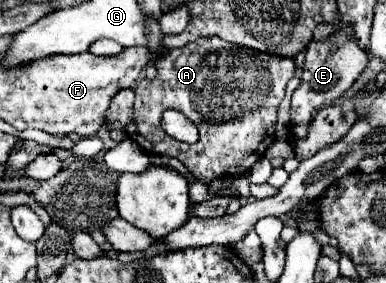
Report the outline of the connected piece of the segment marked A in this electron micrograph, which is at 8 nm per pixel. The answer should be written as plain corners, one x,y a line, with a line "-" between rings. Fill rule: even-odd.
215,36
215,38
201,38
189,42
183,48
173,48
171,52
155,60
155,68
157,68
157,76
153,80
143,78
135,86
135,108
133,108
131,124
125,128
127,136
135,140
147,154
179,158
199,180
211,182
215,178
245,176
249,168
259,158
263,158
265,150
275,140
277,106
285,96
287,82
295,76
293,58
257,52
253,48
229,44
-
167,108
183,112
199,128
199,140
195,144
171,140
171,136
163,132
161,114

